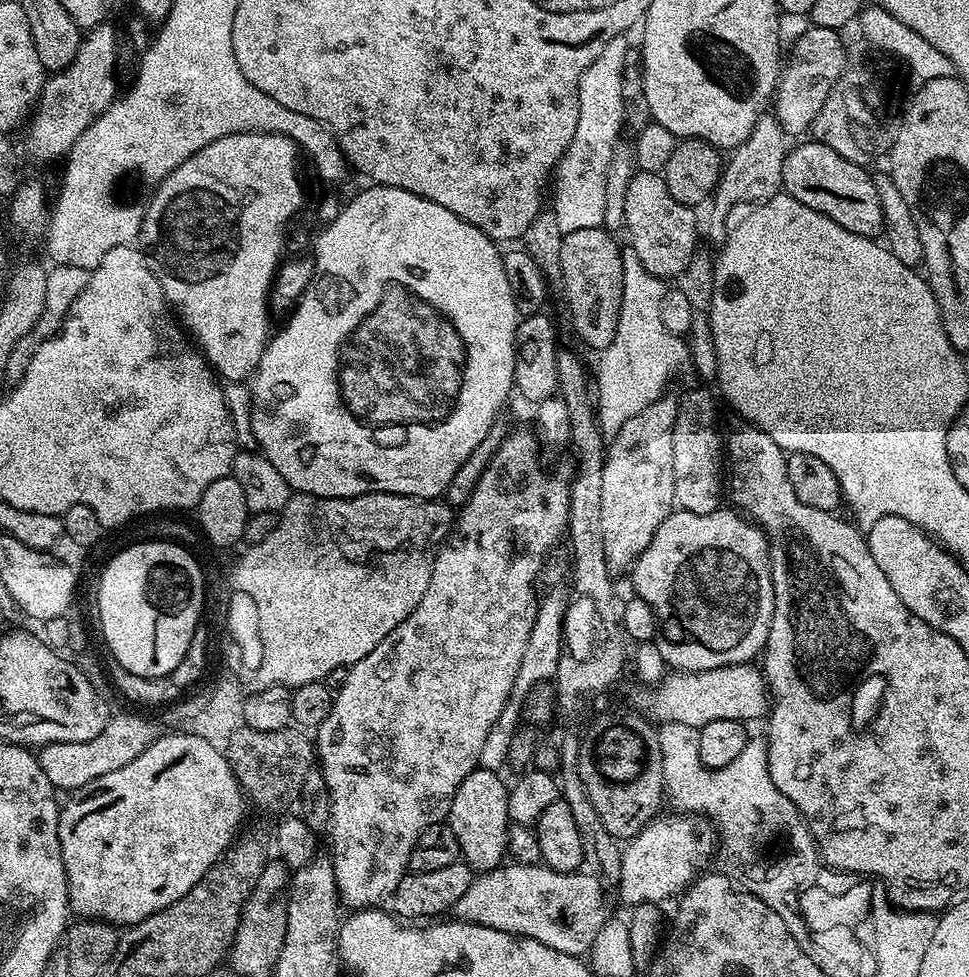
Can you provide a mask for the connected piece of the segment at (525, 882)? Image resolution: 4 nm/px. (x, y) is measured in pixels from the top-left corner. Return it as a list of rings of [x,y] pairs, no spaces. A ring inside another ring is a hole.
[[[508,862],[499,868],[491,868],[488,872],[479,873],[473,879],[470,890],[466,890],[462,898],[458,898],[451,915],[468,924],[490,926],[494,930],[508,932],[511,936],[534,938],[542,942],[542,946],[562,950],[562,954],[583,957],[591,953],[595,936],[602,930],[606,921],[604,900],[600,897],[600,891],[602,891],[602,885],[599,880],[588,876],[583,870],[556,872],[543,863],[524,865]]]

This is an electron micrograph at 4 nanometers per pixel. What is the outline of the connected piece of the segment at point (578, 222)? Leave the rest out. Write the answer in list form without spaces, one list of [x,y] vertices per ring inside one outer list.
[[[615,36],[602,46],[602,54],[586,66],[586,70],[580,75],[578,86],[578,124],[574,130],[574,136],[560,163],[557,164],[554,173],[554,183],[550,188],[550,211],[558,222],[558,230],[562,233],[574,230],[586,230],[587,228],[599,228],[604,222],[604,210],[606,204],[606,162],[610,159],[610,152],[619,136],[620,124],[625,123],[624,103],[622,102],[622,80],[625,78],[628,59],[628,44],[624,36]]]

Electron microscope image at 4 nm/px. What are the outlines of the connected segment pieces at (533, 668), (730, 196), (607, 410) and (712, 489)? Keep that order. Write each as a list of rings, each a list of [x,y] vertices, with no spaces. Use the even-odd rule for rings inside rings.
[[[552,590],[548,597],[539,601],[536,617],[534,618],[534,630],[530,630],[530,642],[526,642],[526,651],[522,653],[522,662],[518,666],[518,674],[514,678],[512,693],[504,704],[502,714],[494,726],[490,726],[490,734],[486,734],[486,742],[482,745],[482,754],[476,759],[479,767],[500,772],[508,764],[510,754],[510,738],[514,738],[517,728],[522,724],[522,709],[532,693],[541,687],[543,680],[551,681],[556,674],[559,658],[562,652],[563,640],[563,616],[565,608],[565,593],[560,590]]]
[[[770,112],[761,113],[750,136],[729,153],[730,158],[728,160],[727,157],[721,169],[720,181],[717,182],[715,193],[710,200],[712,217],[708,220],[708,236],[713,240],[713,245],[724,243],[726,221],[733,215],[732,207],[735,204],[751,206],[761,200],[769,200],[781,191],[782,162],[787,149],[788,138],[776,116]]]
[[[631,250],[623,253],[622,302],[618,322],[610,346],[606,346],[599,353],[600,365],[596,368],[596,374],[594,373],[596,417],[604,434],[614,434],[627,420],[634,418],[634,414],[646,410],[646,406],[650,406],[665,395],[664,383],[672,372],[672,360],[668,355],[671,354],[676,340],[670,333],[664,332],[664,320],[660,317],[660,303],[664,300],[664,284],[665,281],[661,277],[652,276],[643,268]]]
[[[694,388],[680,394],[672,427],[674,494],[681,511],[708,514],[721,505],[722,492],[722,432],[718,430],[718,410],[713,396],[704,388]]]

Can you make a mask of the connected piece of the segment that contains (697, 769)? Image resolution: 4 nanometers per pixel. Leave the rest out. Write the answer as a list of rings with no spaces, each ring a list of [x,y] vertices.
[[[660,724],[656,737],[662,750],[664,794],[677,813],[703,814],[718,833],[719,871],[732,879],[733,885],[750,890],[755,896],[764,892],[764,865],[760,848],[764,840],[777,832],[780,838],[796,844],[796,860],[788,860],[788,876],[796,868],[804,868],[812,876],[818,849],[812,832],[799,810],[774,786],[768,769],[768,745],[763,739],[749,739],[746,750],[730,762],[730,766],[708,768],[698,758],[697,729],[685,724]]]

